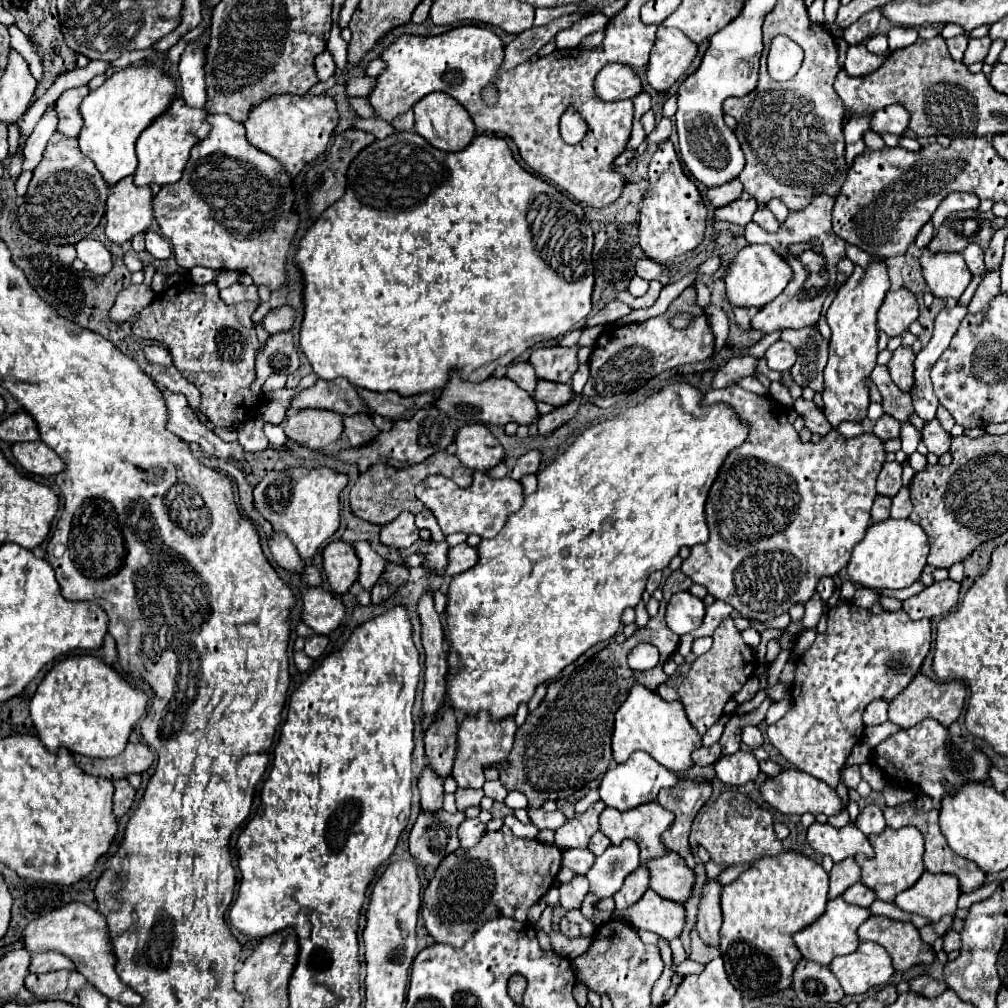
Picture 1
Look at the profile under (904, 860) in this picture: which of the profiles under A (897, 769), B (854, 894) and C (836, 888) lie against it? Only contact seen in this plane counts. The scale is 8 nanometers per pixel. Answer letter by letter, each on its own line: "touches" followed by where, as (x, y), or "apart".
A: apart
B: touches (869, 888)
C: touches (859, 867)

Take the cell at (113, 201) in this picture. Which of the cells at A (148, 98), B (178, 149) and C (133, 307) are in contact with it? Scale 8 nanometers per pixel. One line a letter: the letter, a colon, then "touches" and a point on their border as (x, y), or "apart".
A: touches (121, 179)
B: touches (137, 185)
C: apart

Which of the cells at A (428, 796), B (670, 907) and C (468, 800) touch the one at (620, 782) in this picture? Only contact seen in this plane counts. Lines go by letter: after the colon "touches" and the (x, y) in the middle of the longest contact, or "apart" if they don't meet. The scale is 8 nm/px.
A: apart
B: apart
C: apart

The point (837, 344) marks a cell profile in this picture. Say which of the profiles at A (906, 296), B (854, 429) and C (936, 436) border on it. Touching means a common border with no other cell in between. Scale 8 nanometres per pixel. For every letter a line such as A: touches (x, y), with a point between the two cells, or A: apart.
A: touches (879, 308)
B: touches (845, 421)
C: apart

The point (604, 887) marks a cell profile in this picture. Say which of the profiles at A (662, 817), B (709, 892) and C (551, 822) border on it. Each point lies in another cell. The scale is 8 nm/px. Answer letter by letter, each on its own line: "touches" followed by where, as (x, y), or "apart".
A: touches (636, 845)
B: apart
C: apart

